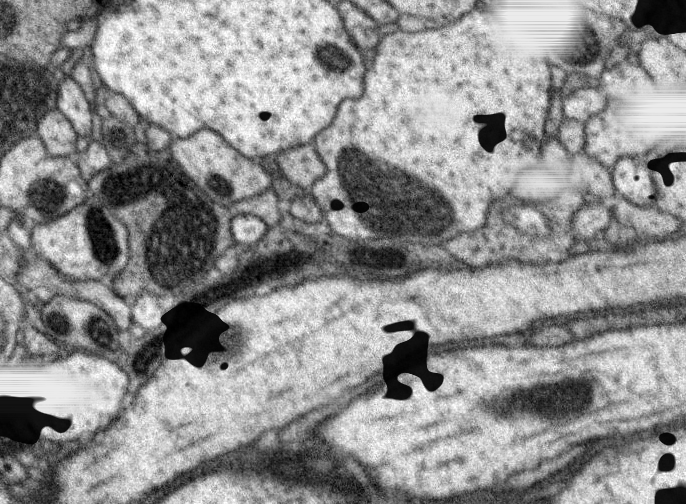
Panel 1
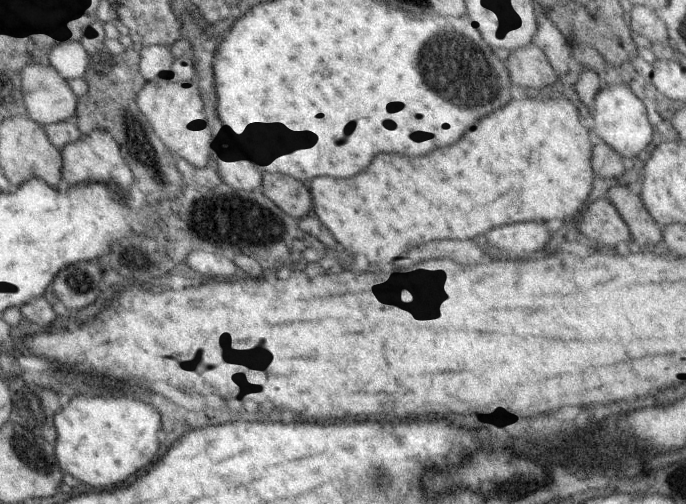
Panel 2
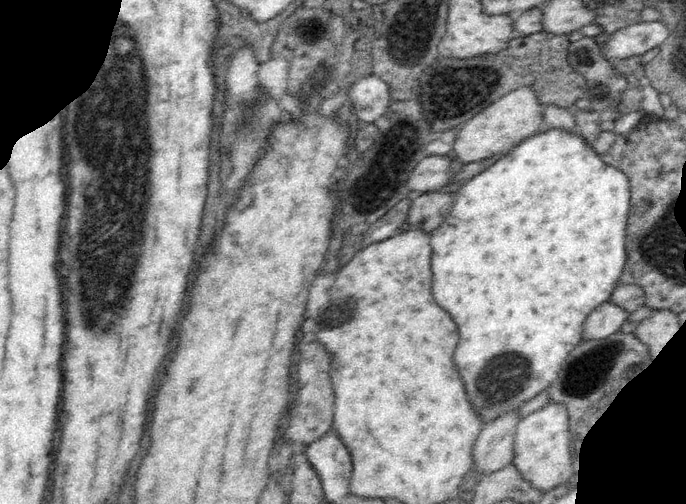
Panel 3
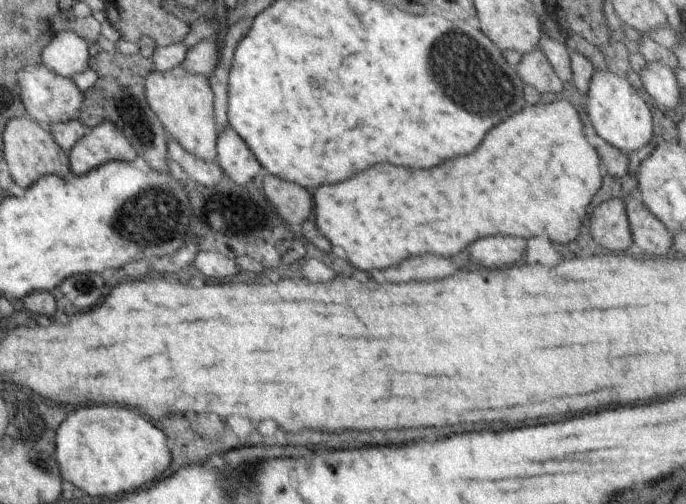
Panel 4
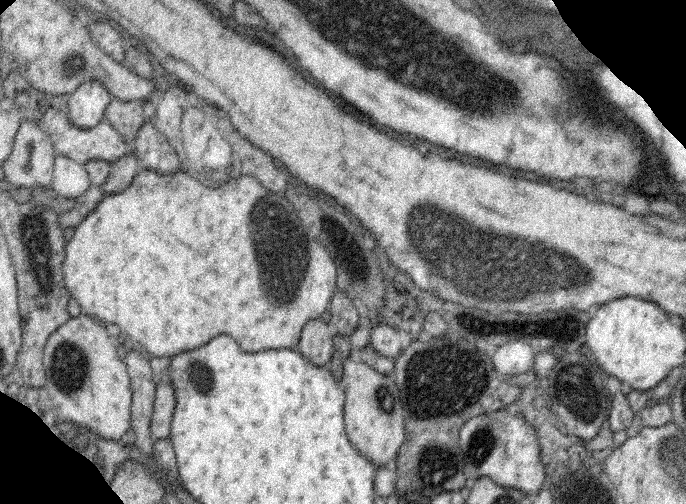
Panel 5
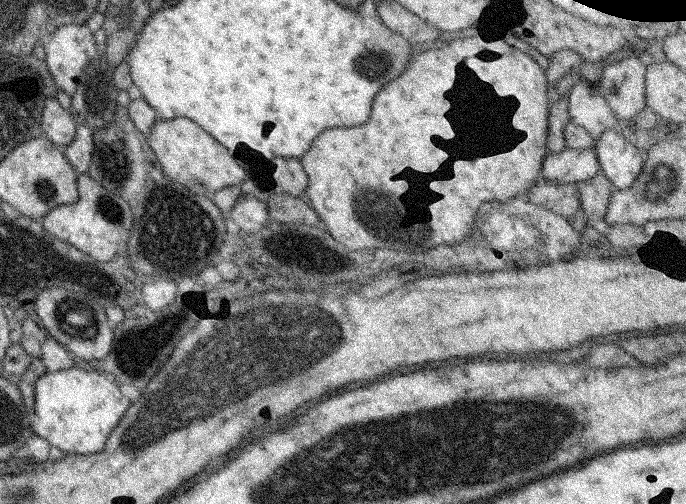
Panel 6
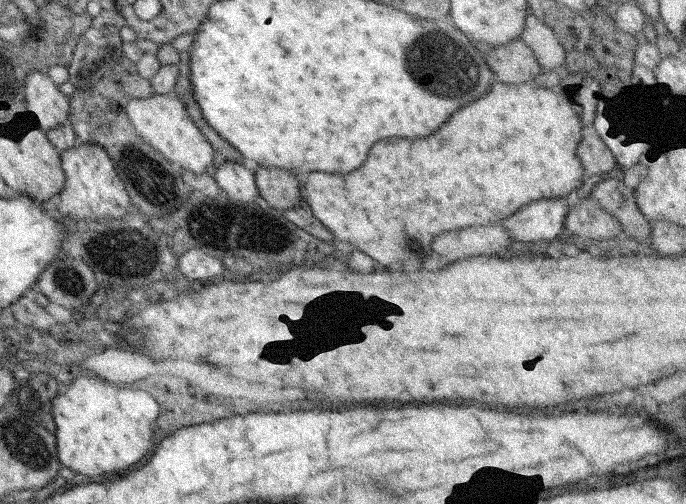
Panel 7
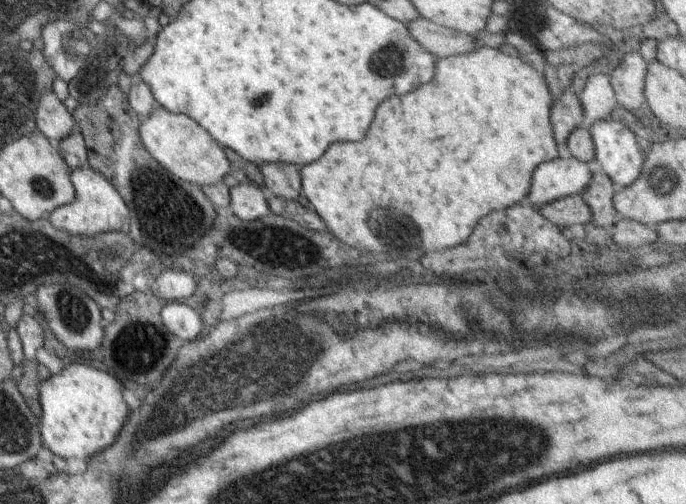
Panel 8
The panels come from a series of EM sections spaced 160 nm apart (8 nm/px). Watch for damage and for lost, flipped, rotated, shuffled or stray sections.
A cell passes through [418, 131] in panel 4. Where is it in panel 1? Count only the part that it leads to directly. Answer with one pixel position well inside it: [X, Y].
[264, 61]

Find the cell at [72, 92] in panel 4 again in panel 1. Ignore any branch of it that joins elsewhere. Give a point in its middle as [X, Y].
[60, 138]

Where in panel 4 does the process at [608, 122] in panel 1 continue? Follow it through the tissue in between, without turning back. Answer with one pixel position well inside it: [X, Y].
[493, 252]

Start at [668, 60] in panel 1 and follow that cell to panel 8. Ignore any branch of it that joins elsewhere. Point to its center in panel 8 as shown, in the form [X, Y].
[673, 99]

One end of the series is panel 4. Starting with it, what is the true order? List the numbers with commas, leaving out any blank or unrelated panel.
4, 2, 7, 3, 8, 6, 5, 1

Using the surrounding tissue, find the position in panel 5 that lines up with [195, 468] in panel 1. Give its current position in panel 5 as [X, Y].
[602, 211]

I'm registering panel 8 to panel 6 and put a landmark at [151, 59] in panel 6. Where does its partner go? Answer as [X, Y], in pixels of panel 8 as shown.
[151, 59]

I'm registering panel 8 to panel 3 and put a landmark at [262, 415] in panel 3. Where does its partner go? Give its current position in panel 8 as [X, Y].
[523, 281]

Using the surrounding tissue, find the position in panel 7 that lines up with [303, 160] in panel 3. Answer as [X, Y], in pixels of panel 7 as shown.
[267, 318]

